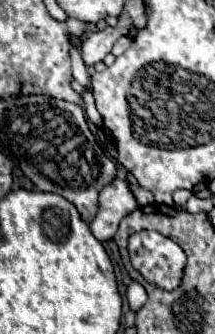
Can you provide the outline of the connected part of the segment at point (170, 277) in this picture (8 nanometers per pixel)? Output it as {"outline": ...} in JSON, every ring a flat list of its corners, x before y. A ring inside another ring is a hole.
{"outline":[[141,230,129,236,133,268,153,286,177,290,187,264,187,256,177,242,159,232]]}

